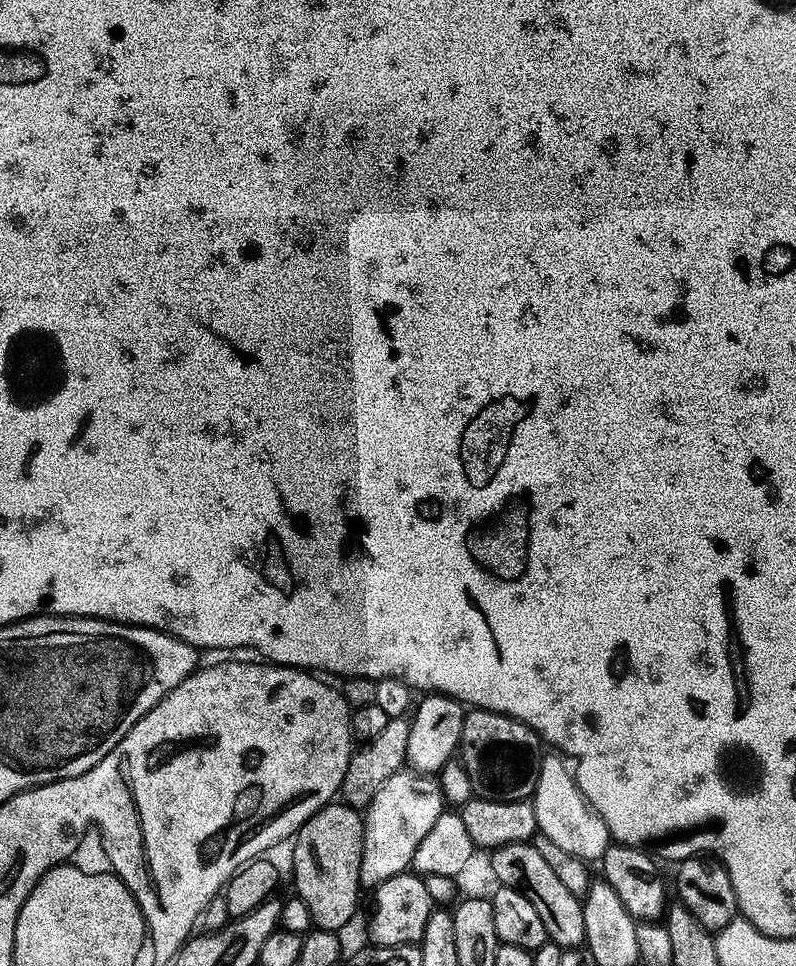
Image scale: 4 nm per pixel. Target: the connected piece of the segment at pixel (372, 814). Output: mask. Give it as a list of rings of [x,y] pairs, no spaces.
[[[411,770],[394,774],[366,809],[361,887],[375,890],[390,878],[405,875],[412,868],[414,854],[445,812],[446,801],[439,779]]]

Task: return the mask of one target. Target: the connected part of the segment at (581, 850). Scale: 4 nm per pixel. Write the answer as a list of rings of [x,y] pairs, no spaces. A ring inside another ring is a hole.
[[[560,754],[551,755],[543,757],[538,790],[532,799],[538,831],[552,840],[553,844],[584,863],[599,863],[603,861],[606,850],[612,845],[611,832],[605,820],[593,811],[591,804],[581,794],[573,769],[564,765],[565,757]]]

